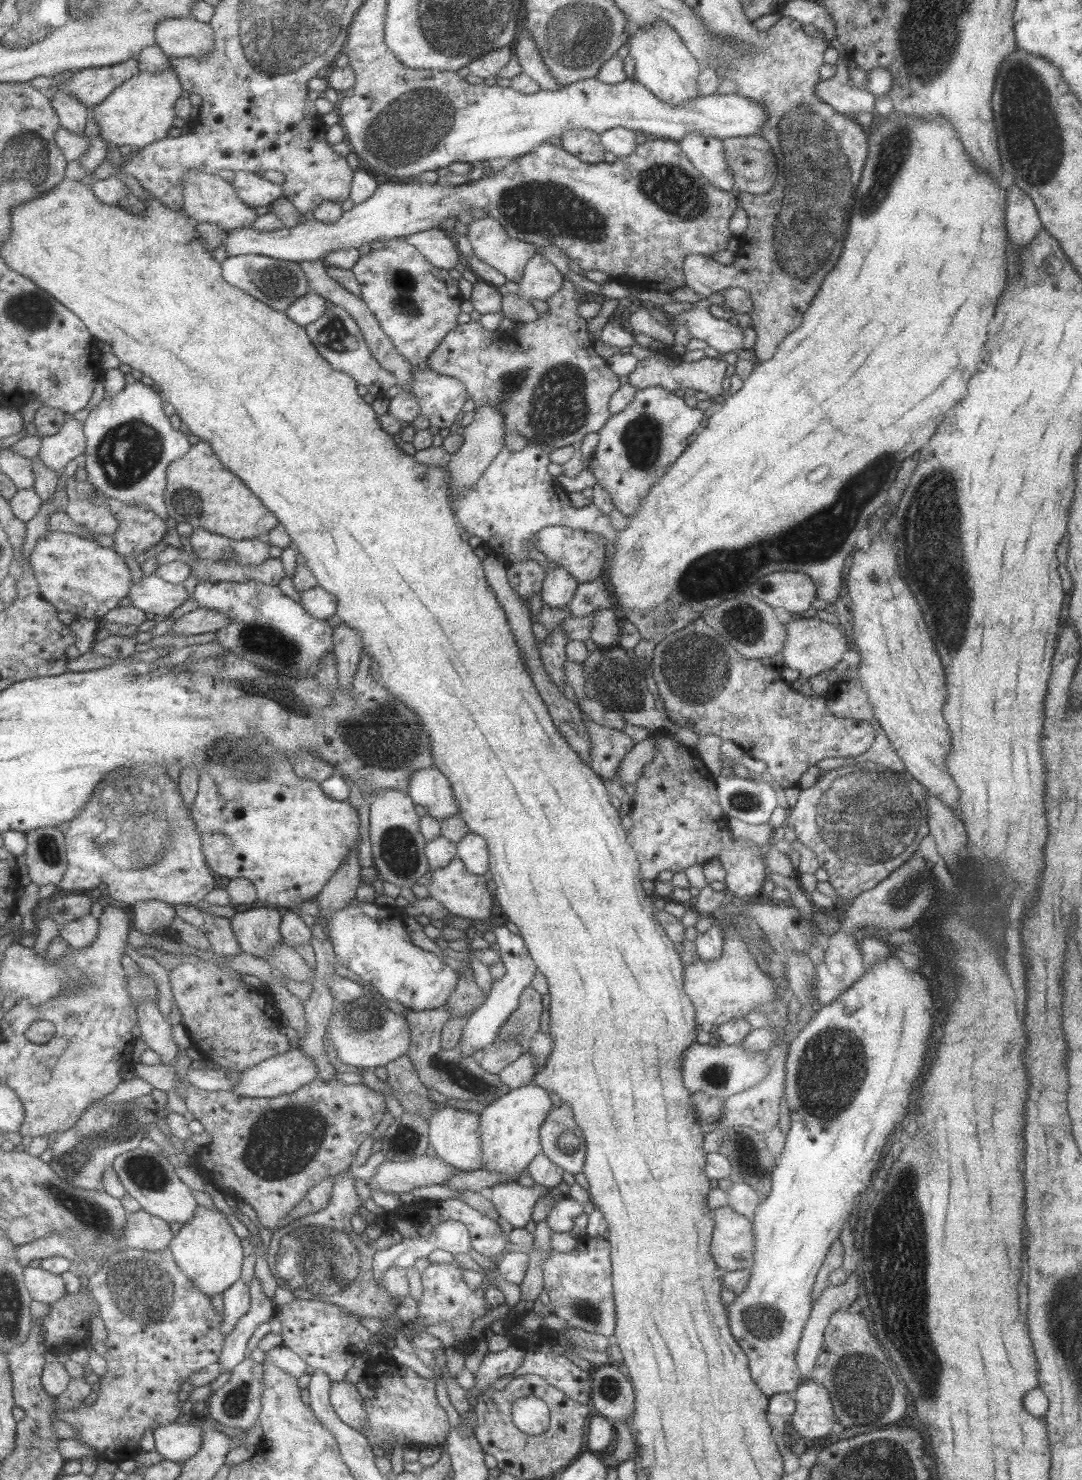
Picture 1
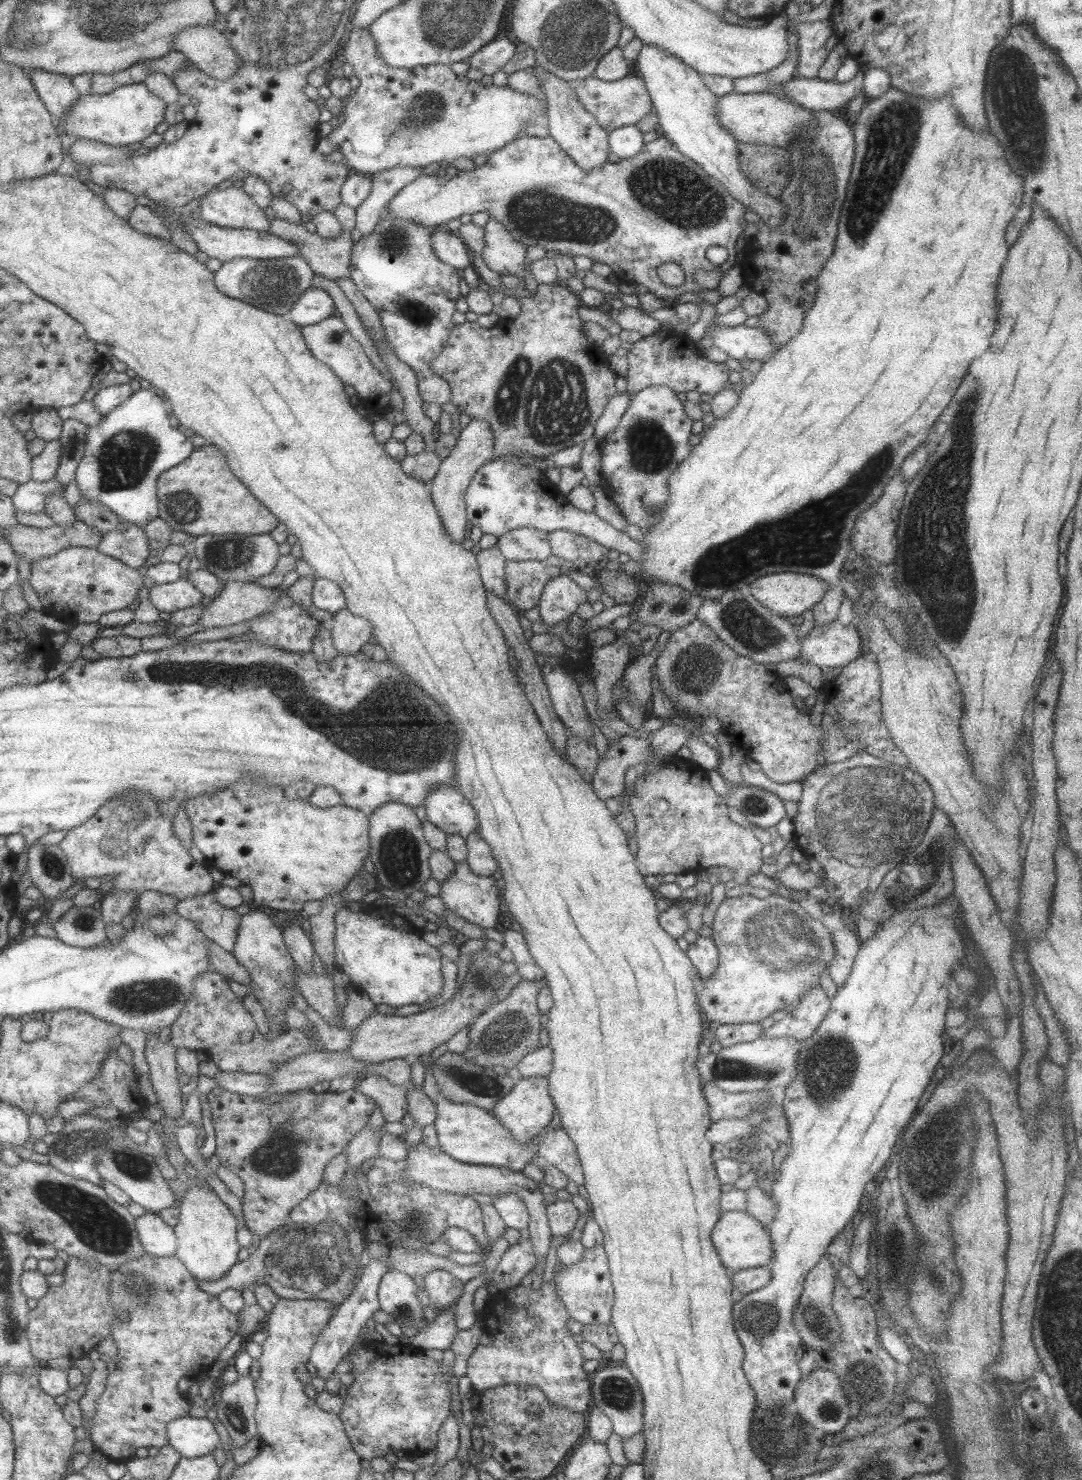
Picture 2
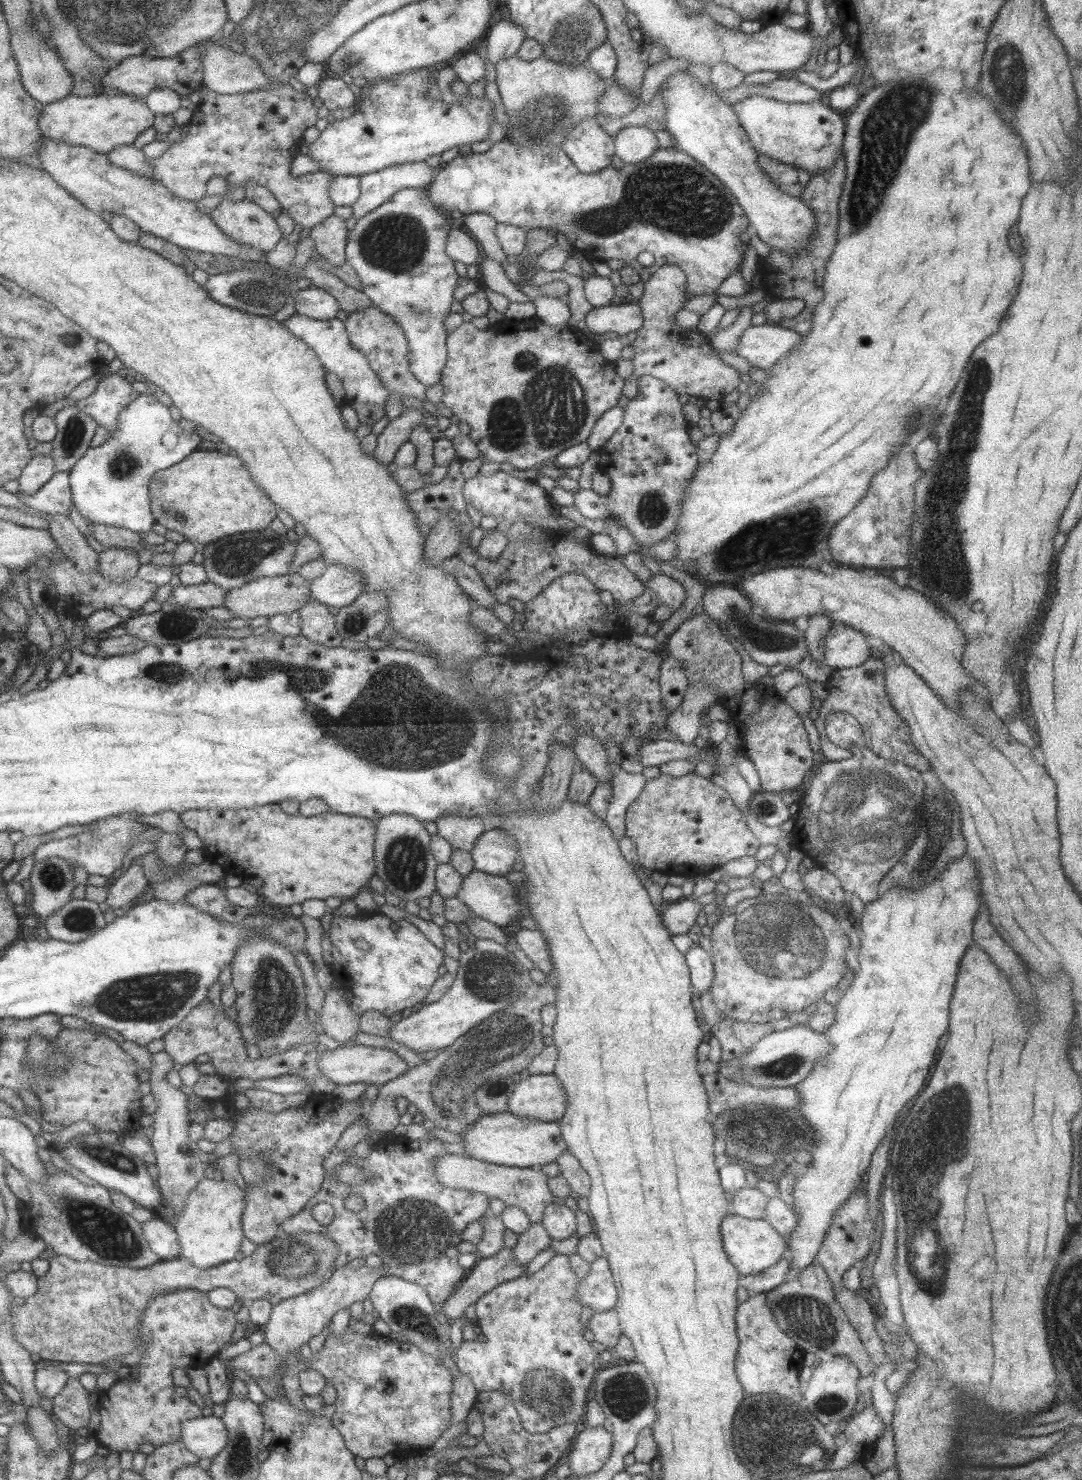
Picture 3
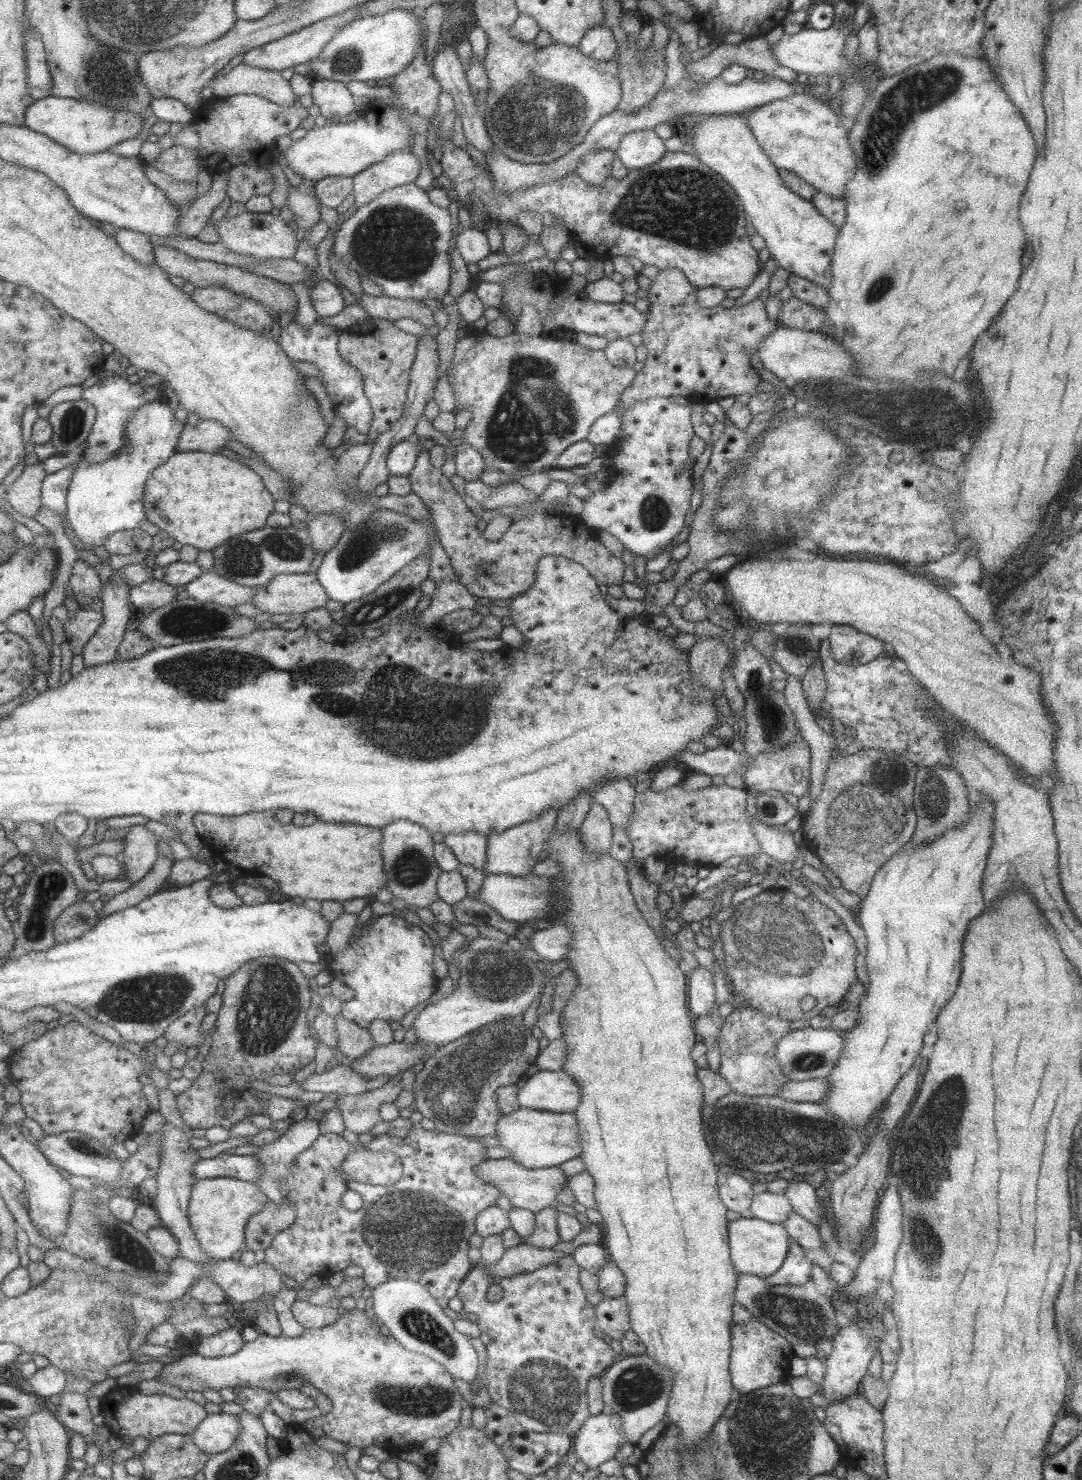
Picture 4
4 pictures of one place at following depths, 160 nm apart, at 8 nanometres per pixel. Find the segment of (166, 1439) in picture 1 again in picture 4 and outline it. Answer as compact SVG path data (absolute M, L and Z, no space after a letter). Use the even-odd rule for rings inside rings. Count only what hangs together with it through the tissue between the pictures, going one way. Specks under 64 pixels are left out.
M220 1412L207 1415L191 1435L201 1450L217 1454L228 1451L238 1441L241 1433L240 1418Z

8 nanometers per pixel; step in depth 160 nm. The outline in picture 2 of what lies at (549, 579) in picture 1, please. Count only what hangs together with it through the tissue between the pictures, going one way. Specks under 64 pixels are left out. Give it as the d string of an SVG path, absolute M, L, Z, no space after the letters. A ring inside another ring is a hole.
M568 575L551 578L543 587L538 605L536 606L541 622L548 627L562 628L575 610L588 602L587 593Z

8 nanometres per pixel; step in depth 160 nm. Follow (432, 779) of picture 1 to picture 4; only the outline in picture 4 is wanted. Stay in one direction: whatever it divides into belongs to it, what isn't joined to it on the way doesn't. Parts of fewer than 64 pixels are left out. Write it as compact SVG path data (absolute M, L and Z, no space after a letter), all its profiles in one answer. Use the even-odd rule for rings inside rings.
M476 832L443 834L443 843L455 855L459 864L483 871L486 862L486 837Z

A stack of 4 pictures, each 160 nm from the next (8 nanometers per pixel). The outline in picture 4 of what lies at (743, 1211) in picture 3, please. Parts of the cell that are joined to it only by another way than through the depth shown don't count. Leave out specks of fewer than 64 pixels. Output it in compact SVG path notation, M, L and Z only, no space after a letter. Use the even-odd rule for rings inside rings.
M763 1191L752 1195L746 1215L765 1222L781 1224L789 1217L791 1211L788 1198L783 1193Z

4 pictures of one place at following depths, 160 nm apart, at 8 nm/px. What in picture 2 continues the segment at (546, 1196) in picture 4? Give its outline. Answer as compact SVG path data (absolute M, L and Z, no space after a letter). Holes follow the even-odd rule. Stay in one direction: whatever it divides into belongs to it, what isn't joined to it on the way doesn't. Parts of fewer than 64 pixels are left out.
M420 1143L408 1148L406 1155L406 1167L404 1174L400 1176L403 1181L415 1181L433 1190L453 1195L466 1195L467 1192L487 1194L491 1198L497 1198L501 1194L517 1194L526 1206L529 1214L528 1229L525 1232L531 1242L533 1254L535 1254L535 1266L538 1261L545 1260L549 1244L551 1244L551 1230L546 1216L547 1197L539 1191L537 1183L527 1178L522 1171L514 1171L507 1167L485 1166L456 1161L439 1146L429 1147Z

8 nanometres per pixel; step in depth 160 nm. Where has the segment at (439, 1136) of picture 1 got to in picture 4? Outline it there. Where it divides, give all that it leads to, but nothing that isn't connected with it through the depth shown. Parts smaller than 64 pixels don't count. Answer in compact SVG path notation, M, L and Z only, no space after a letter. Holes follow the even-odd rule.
M519 1107L513 1112L502 1114L496 1122L495 1137L500 1145L510 1152L509 1158L527 1168L558 1166L582 1151L577 1119L573 1113L558 1113Z

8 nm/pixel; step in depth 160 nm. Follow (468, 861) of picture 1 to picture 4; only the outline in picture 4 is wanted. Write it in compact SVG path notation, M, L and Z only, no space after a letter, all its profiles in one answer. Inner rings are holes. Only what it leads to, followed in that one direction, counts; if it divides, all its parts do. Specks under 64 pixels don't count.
M547 807L539 817L527 822L512 826L499 834L490 834L486 837L486 862L483 871L488 874L503 874L523 877L531 873L537 858L544 850L548 834L552 832L558 814L557 807Z

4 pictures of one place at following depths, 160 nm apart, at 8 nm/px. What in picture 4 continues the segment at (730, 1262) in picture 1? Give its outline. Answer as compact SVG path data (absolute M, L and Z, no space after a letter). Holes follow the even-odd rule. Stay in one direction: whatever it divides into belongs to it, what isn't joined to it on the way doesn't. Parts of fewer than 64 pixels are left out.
M747 1215L733 1220L733 1222L728 1222L727 1238L730 1259L735 1272L737 1274L750 1274L761 1279L772 1276L779 1270L787 1257L791 1242L781 1224L765 1222Z

